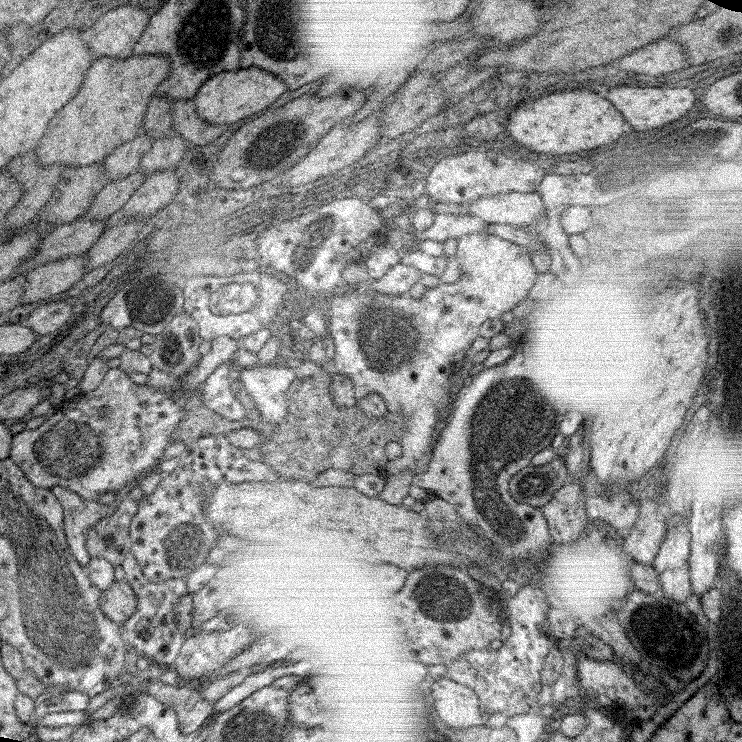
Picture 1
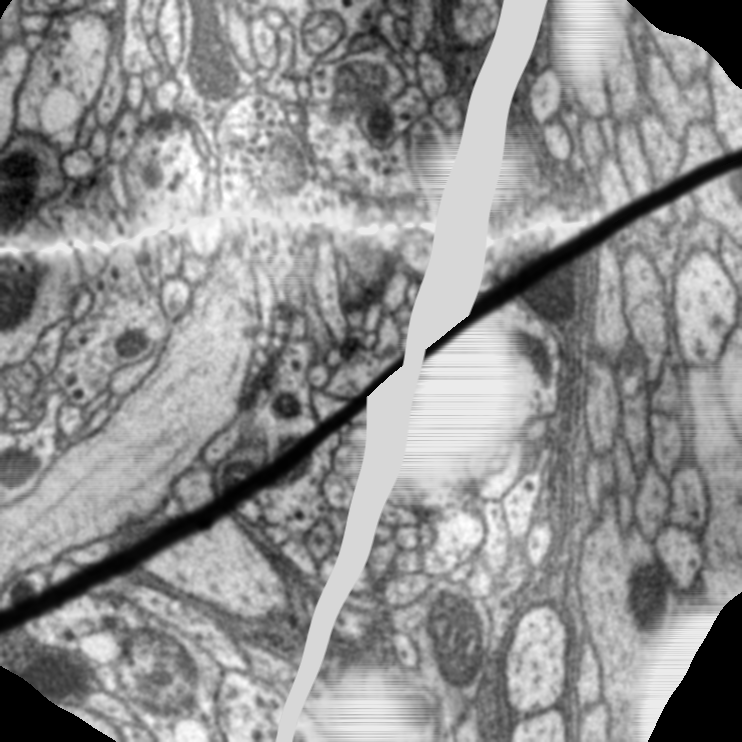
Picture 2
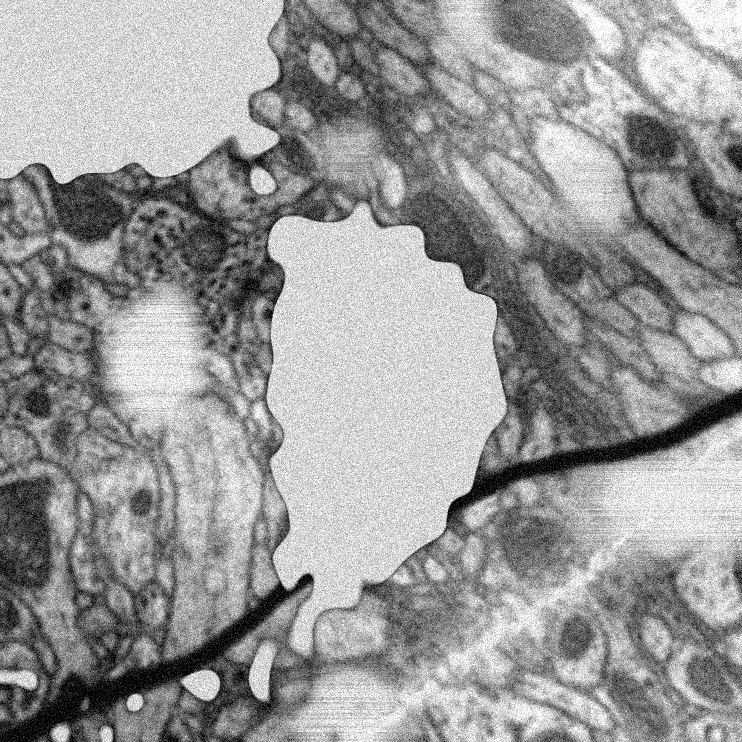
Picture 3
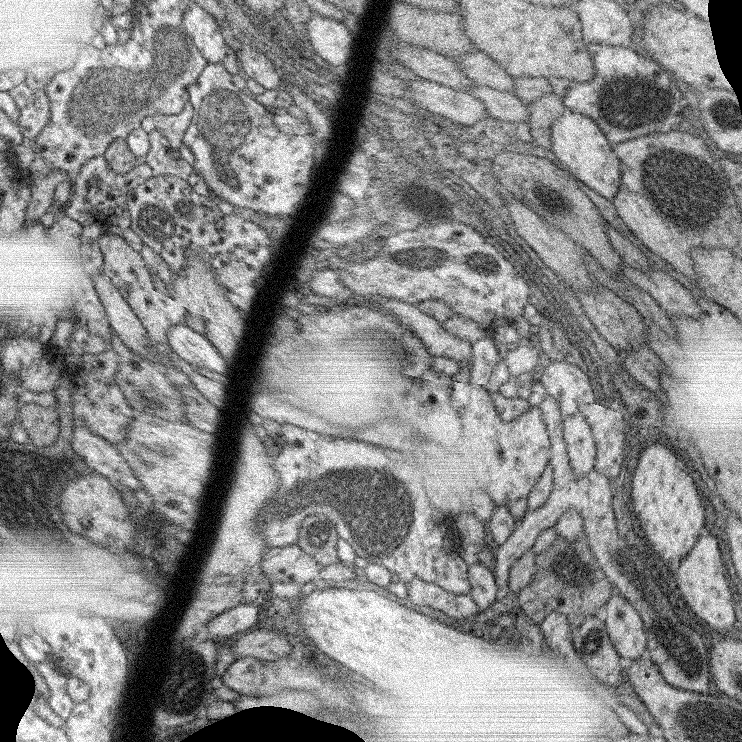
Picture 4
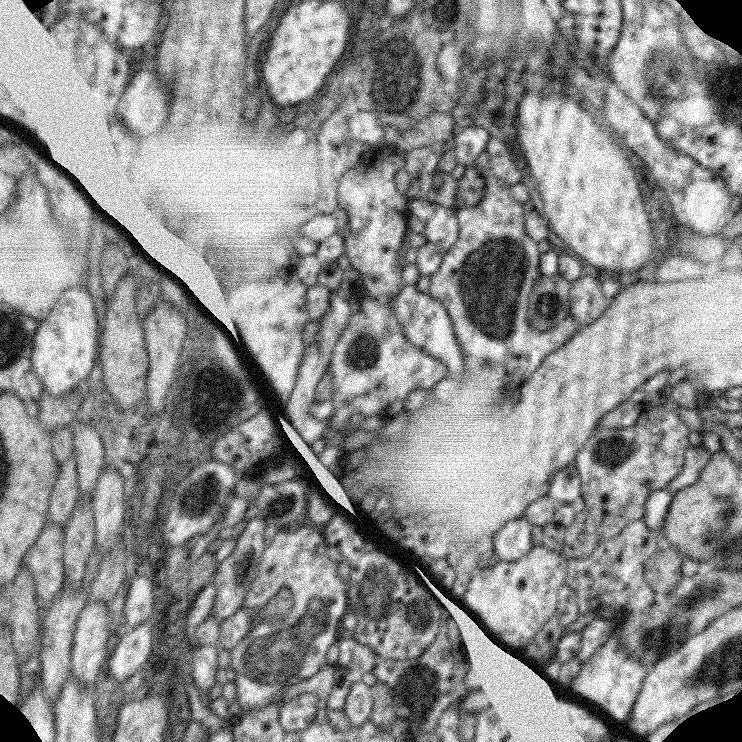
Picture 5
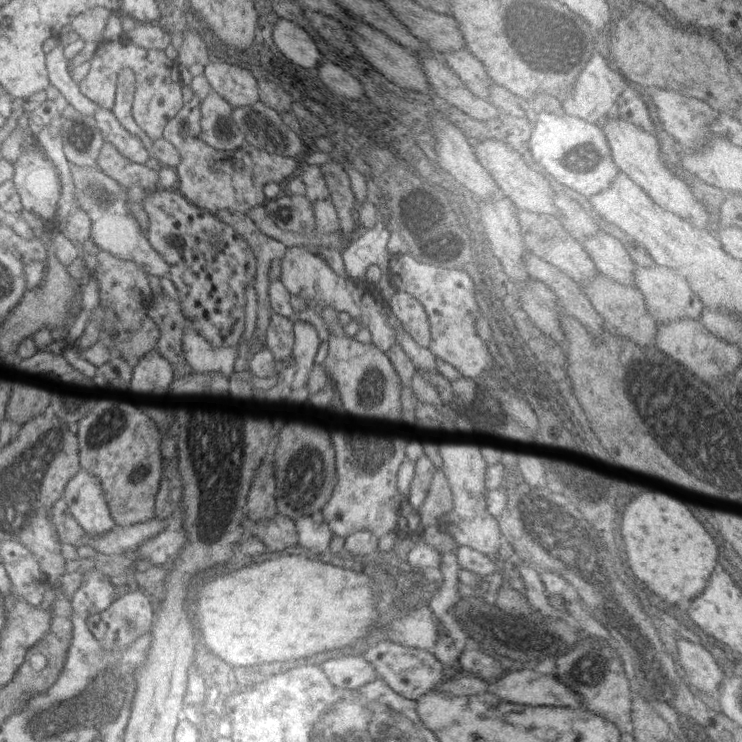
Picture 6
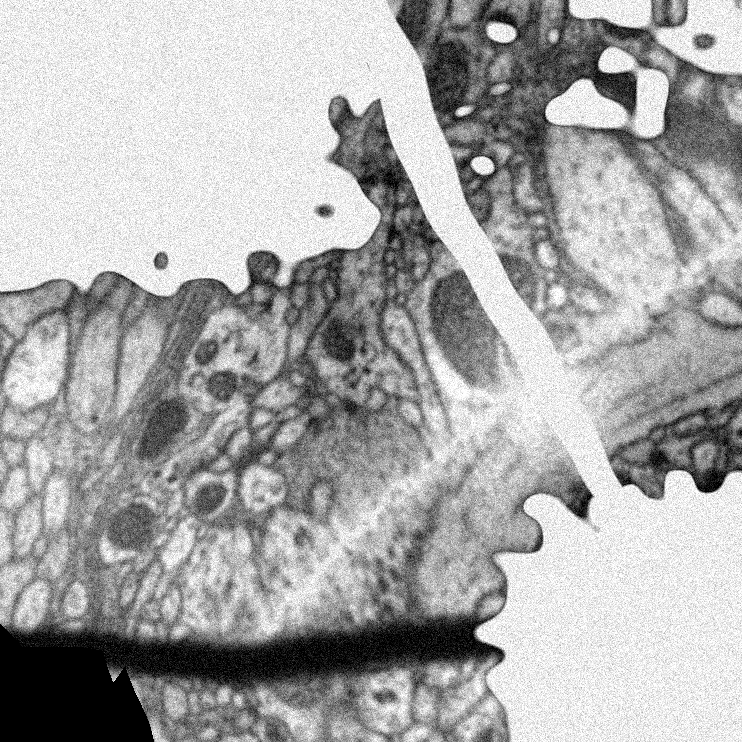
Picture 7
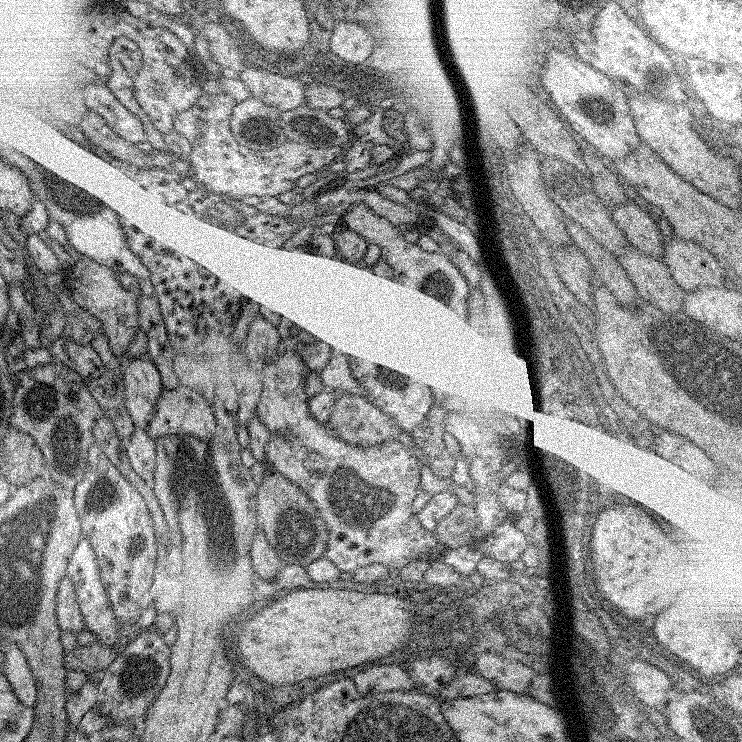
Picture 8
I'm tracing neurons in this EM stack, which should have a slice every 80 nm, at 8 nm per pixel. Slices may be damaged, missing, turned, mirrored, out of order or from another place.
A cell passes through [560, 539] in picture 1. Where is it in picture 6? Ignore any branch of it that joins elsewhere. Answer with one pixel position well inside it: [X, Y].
[261, 501]

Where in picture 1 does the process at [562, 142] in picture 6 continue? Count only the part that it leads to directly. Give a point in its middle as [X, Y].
[228, 98]

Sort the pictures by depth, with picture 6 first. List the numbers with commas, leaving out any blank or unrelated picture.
6, 8, 3, 2, 5, 7, 4, 1

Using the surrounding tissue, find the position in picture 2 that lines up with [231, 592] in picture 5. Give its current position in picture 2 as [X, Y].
[434, 138]

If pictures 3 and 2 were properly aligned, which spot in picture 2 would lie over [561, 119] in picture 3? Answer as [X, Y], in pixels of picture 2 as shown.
[717, 251]

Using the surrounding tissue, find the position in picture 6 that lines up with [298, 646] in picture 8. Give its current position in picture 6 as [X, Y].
[269, 627]

